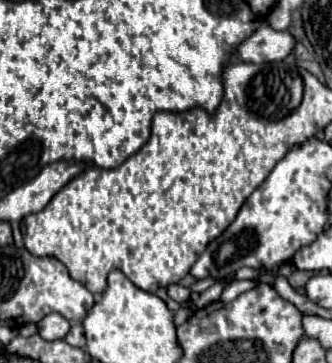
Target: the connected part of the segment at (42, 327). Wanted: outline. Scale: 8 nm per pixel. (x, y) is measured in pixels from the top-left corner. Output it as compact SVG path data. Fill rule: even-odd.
M47 314L37 322L37 332L45 340L61 340L69 332L71 324L61 314Z

